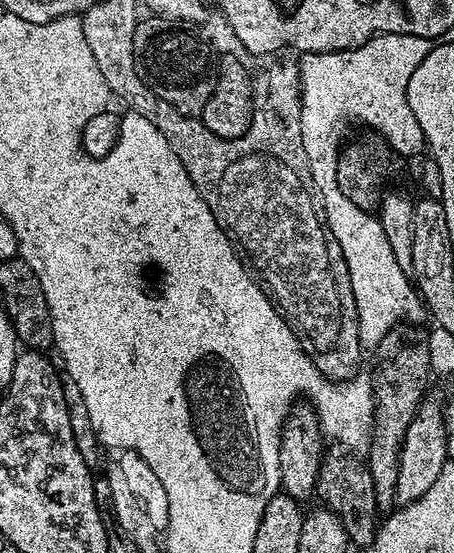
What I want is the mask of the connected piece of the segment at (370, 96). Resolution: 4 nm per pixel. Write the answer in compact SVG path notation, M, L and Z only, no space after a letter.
M380 33L371 37L364 45L355 49L346 49L340 53L304 53L299 61L299 86L301 87L301 115L307 108L307 137L309 143L317 147L331 145L343 133L343 128L350 121L360 121L367 125L374 117L411 117L411 108L407 98L409 79L417 67L421 67L421 59L429 55L433 47L430 37L414 37L404 33Z

